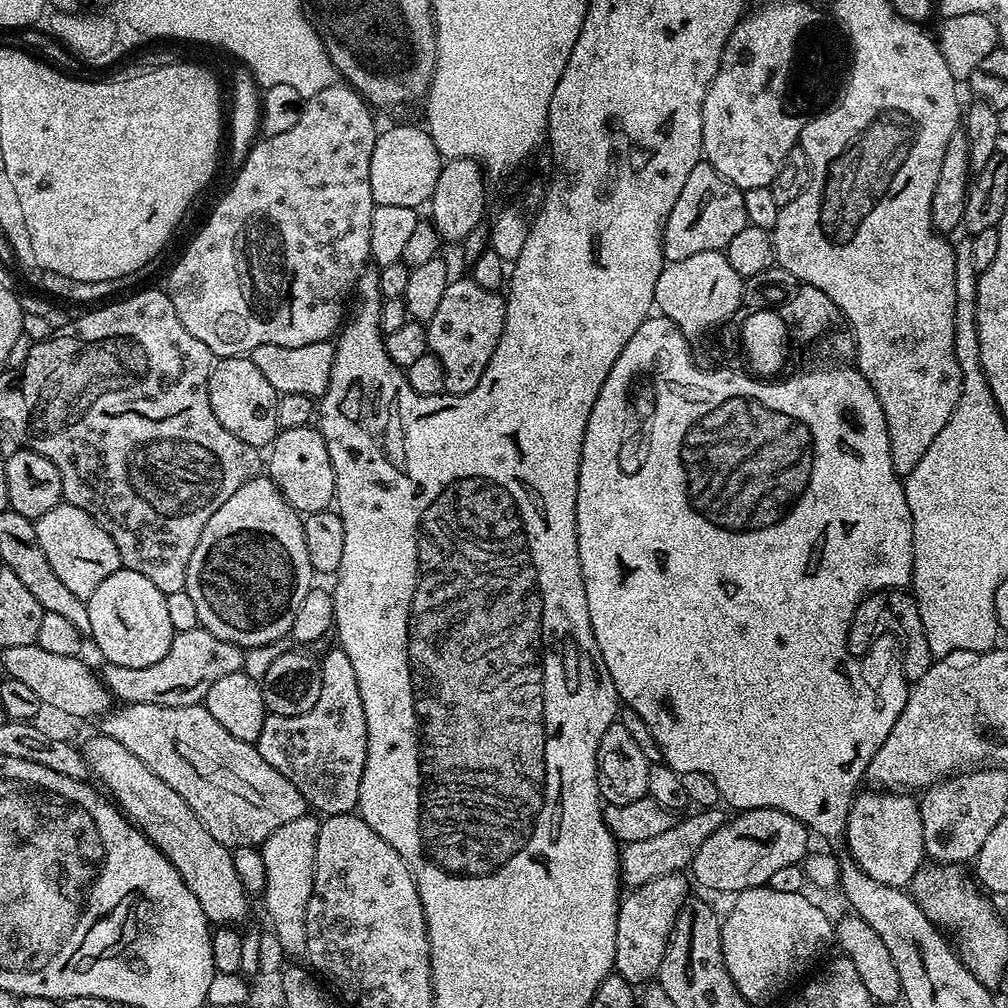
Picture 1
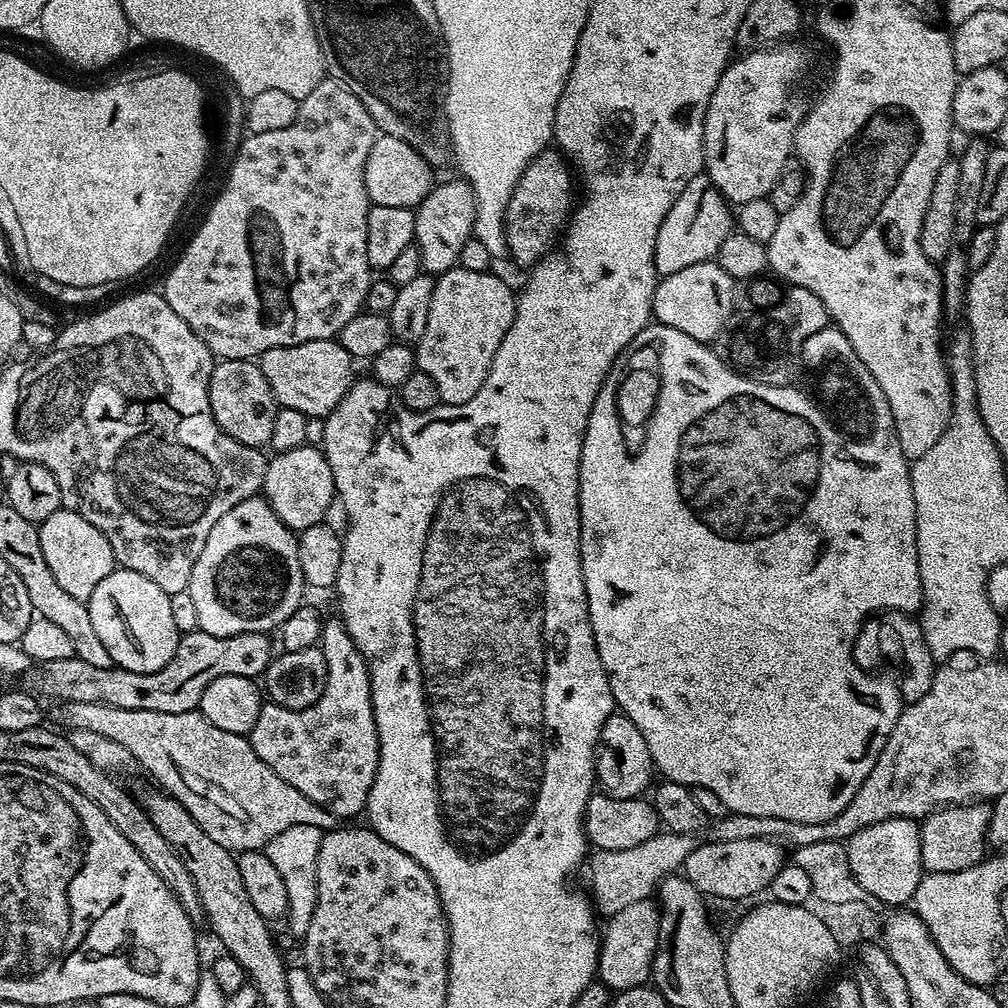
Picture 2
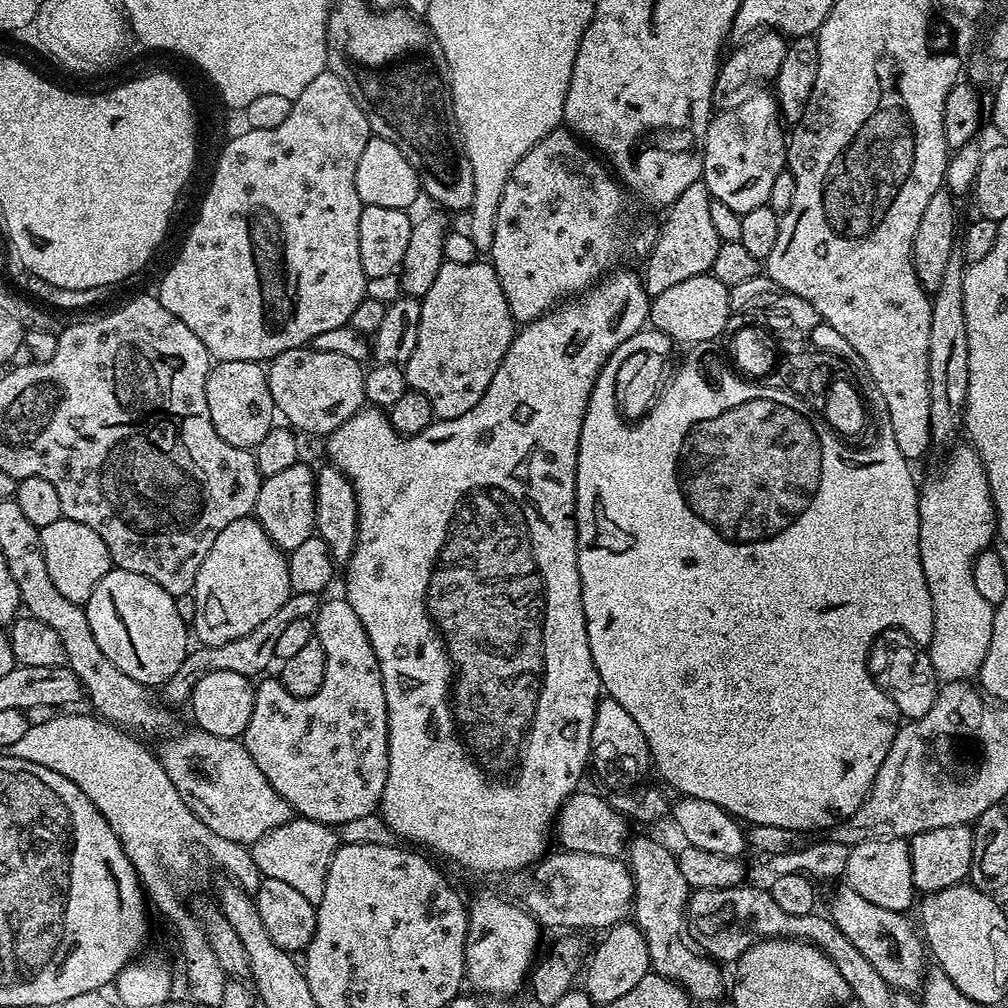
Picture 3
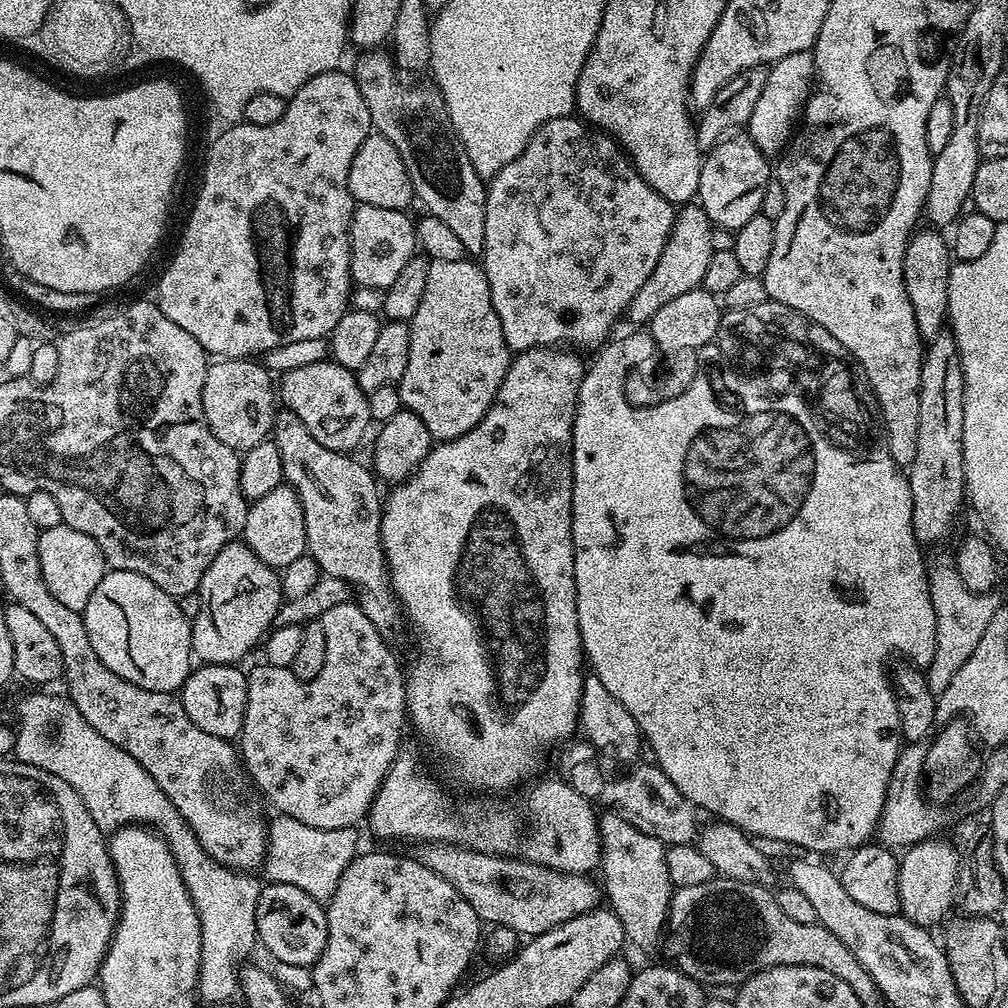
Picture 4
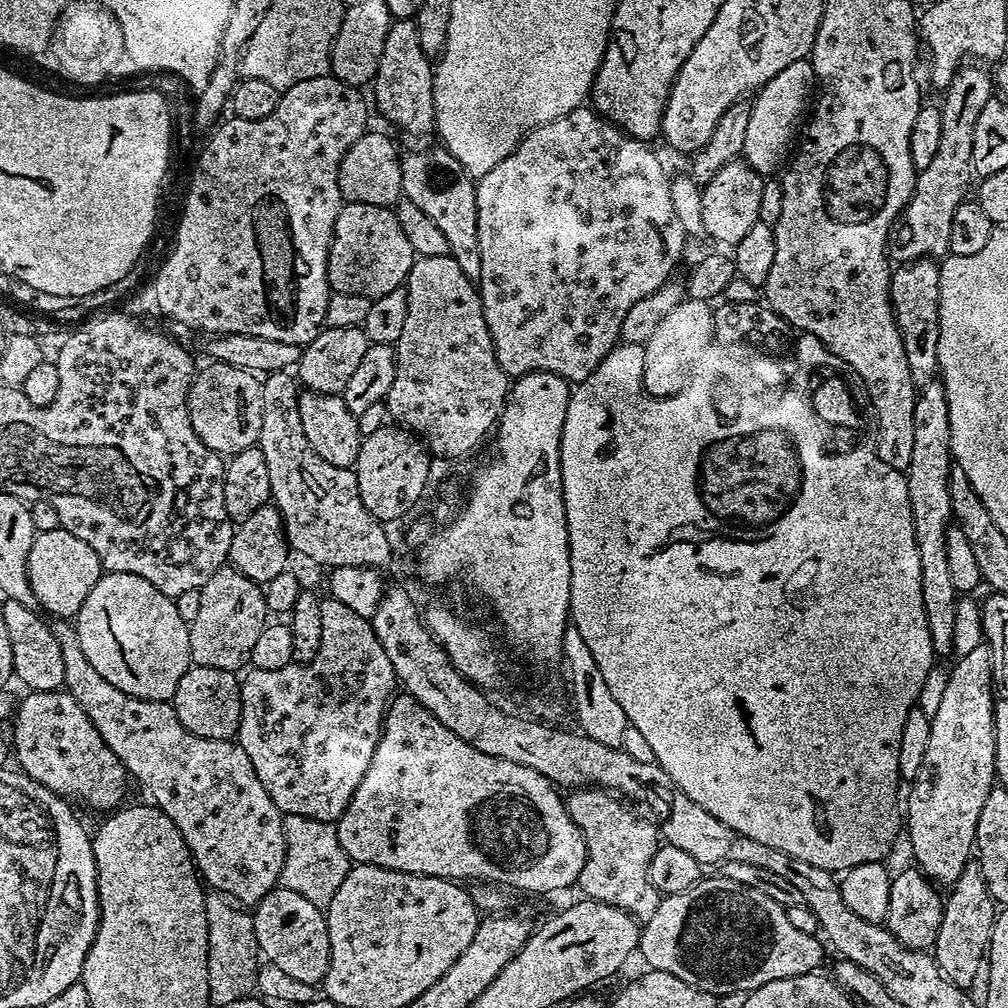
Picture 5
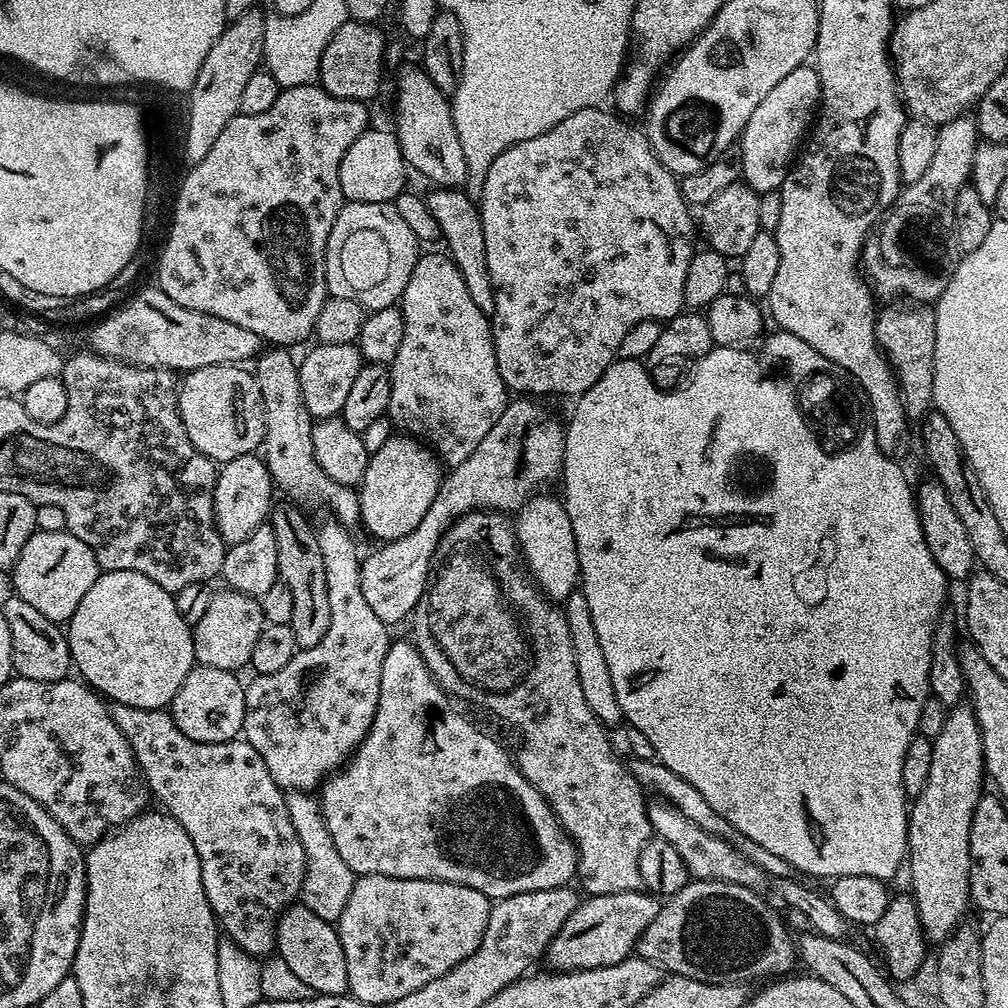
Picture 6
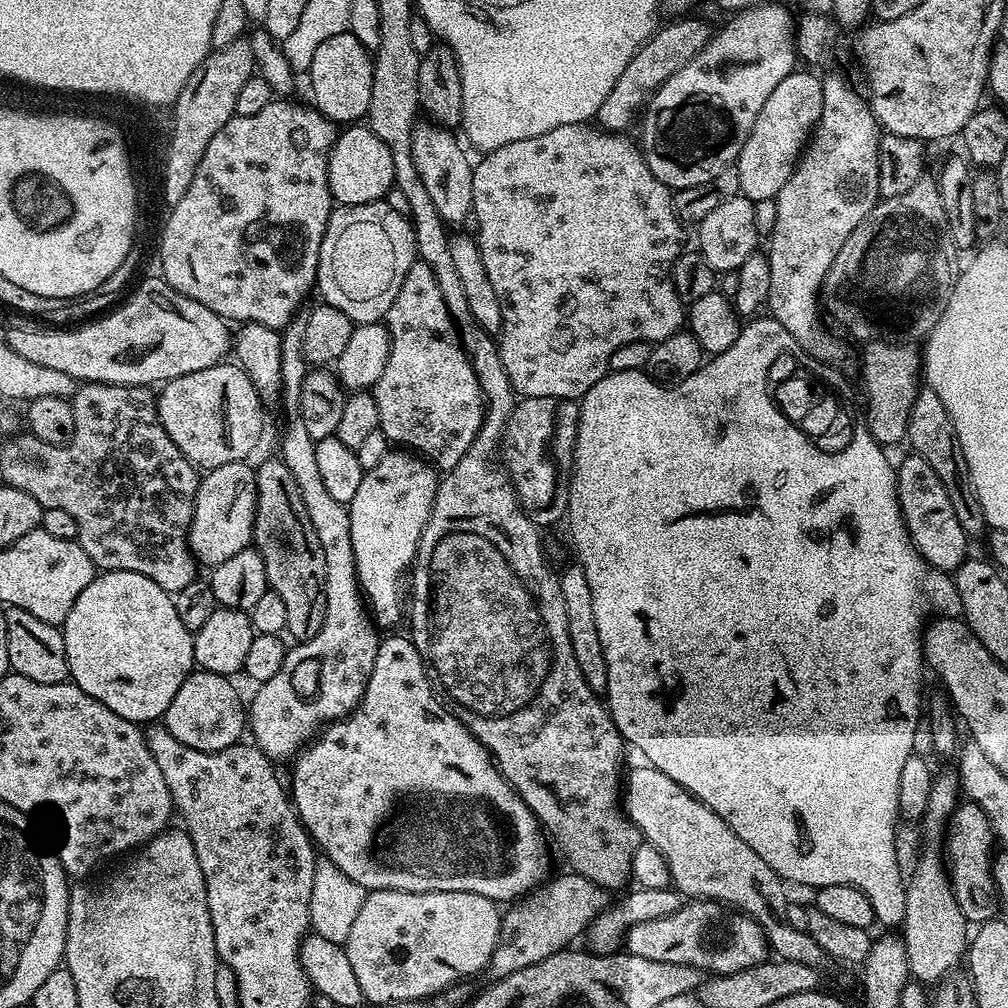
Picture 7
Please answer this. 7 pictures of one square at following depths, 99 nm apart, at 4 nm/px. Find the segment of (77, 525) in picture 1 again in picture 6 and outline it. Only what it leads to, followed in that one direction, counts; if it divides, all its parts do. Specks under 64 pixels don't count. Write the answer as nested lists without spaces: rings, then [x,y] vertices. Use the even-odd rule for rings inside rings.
[[[35,531],[22,546],[22,554],[18,554],[18,562],[10,570],[12,576],[11,591],[22,602],[34,606],[41,614],[46,614],[56,624],[63,625],[78,610],[78,602],[86,598],[86,590],[94,586],[102,569],[98,558],[94,558],[94,550],[86,546],[74,533]]]

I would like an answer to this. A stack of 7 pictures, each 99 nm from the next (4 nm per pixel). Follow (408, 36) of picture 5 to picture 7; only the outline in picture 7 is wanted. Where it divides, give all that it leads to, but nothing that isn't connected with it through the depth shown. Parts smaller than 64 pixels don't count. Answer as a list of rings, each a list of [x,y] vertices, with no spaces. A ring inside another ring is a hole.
[[[431,122],[417,123],[416,127],[412,129],[414,166],[418,166],[418,175],[422,178],[422,183],[426,185],[426,191],[434,201],[438,214],[448,226],[460,224],[467,216],[469,219],[473,215],[472,195],[474,194],[473,161],[471,159],[468,161],[468,156],[464,153],[465,145],[456,144],[456,140],[452,136],[455,135],[449,129]]]

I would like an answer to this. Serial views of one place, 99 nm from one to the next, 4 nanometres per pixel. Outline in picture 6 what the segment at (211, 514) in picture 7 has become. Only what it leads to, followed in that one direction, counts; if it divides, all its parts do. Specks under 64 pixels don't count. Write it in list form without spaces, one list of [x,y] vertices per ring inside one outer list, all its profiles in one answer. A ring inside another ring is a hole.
[[[259,455],[234,458],[217,471],[214,486],[214,518],[216,529],[225,545],[231,546],[250,538],[254,530],[269,519],[274,507],[274,485],[268,465]]]

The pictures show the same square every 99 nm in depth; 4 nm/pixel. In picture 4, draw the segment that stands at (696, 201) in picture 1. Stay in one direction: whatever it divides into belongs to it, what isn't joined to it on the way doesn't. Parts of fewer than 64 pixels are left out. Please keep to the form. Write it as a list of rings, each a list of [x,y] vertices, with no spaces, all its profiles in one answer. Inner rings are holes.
[[[689,202],[677,211],[672,233],[662,250],[662,258],[658,258],[658,266],[654,266],[654,274],[646,278],[642,290],[638,290],[638,294],[634,294],[630,302],[626,313],[626,320],[632,323],[629,325],[651,325],[654,314],[658,314],[658,310],[662,310],[666,302],[678,298],[678,294],[686,294],[686,290],[694,290],[703,285],[706,265],[709,264],[714,251],[712,232],[714,233],[712,219],[700,203]]]

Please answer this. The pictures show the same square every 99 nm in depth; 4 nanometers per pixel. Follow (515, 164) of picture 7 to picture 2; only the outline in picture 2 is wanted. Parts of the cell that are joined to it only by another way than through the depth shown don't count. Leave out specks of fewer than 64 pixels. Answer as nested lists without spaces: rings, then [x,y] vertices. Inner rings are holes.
[[[556,150],[539,152],[526,166],[526,170],[522,170],[522,178],[518,178],[518,186],[514,186],[514,194],[510,194],[510,206],[506,206],[504,225],[506,226],[508,256],[514,263],[521,264],[524,270],[531,269],[533,264],[537,264],[557,247],[574,211],[572,180],[574,184],[574,172],[569,161]]]

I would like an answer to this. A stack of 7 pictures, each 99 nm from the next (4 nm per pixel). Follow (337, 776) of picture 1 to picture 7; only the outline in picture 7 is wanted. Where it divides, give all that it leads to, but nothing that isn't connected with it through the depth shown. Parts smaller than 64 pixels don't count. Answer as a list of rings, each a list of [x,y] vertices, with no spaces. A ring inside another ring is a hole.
[[[304,314],[293,316],[292,321],[280,332],[280,404],[288,415],[288,421],[285,422],[284,433],[280,436],[278,456],[283,460],[286,470],[294,474],[294,482],[298,482],[306,514],[310,514],[310,526],[314,526],[314,534],[318,534],[318,543],[321,544],[322,554],[326,557],[326,606],[322,630],[318,630],[314,638],[301,640],[292,646],[296,648],[289,647],[284,653],[282,670],[278,670],[274,678],[259,685],[255,689],[257,692],[252,696],[252,704],[250,700],[247,705],[246,724],[250,729],[250,736],[252,732],[251,739],[273,762],[288,759],[291,761],[321,729],[334,720],[343,720],[358,707],[366,690],[366,682],[370,682],[374,658],[378,658],[378,646],[381,642],[381,637],[376,636],[377,629],[366,619],[366,604],[362,599],[360,583],[356,577],[354,542],[350,542],[348,506],[342,502],[334,502],[334,498],[330,498],[330,493],[322,483],[318,461],[314,455],[316,441],[310,438],[300,417],[302,382],[310,371],[310,365],[305,360],[302,350],[305,335]]]

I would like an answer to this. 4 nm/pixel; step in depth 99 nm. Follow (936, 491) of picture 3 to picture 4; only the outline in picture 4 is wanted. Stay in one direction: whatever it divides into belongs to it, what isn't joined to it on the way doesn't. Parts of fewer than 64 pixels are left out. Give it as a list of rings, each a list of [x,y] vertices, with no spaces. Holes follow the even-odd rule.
[[[955,563],[931,565],[928,574],[928,593],[930,602],[934,606],[934,618],[936,619],[936,641],[930,650],[932,661],[926,667],[926,675],[930,690],[940,693],[950,686],[950,681],[954,679],[954,674],[974,654],[974,649],[978,647],[978,641],[982,639],[982,634],[989,624],[990,618],[994,618],[994,610],[998,606],[995,595],[974,594],[966,590],[962,578],[958,578],[958,570]]]

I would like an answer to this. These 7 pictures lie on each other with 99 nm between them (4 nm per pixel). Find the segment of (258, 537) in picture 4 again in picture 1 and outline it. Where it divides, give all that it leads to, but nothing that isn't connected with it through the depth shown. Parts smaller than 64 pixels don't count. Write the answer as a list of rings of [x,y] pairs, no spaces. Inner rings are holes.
[[[319,427],[280,428],[266,452],[266,475],[276,483],[290,507],[301,514],[323,512],[333,503],[336,475]]]

